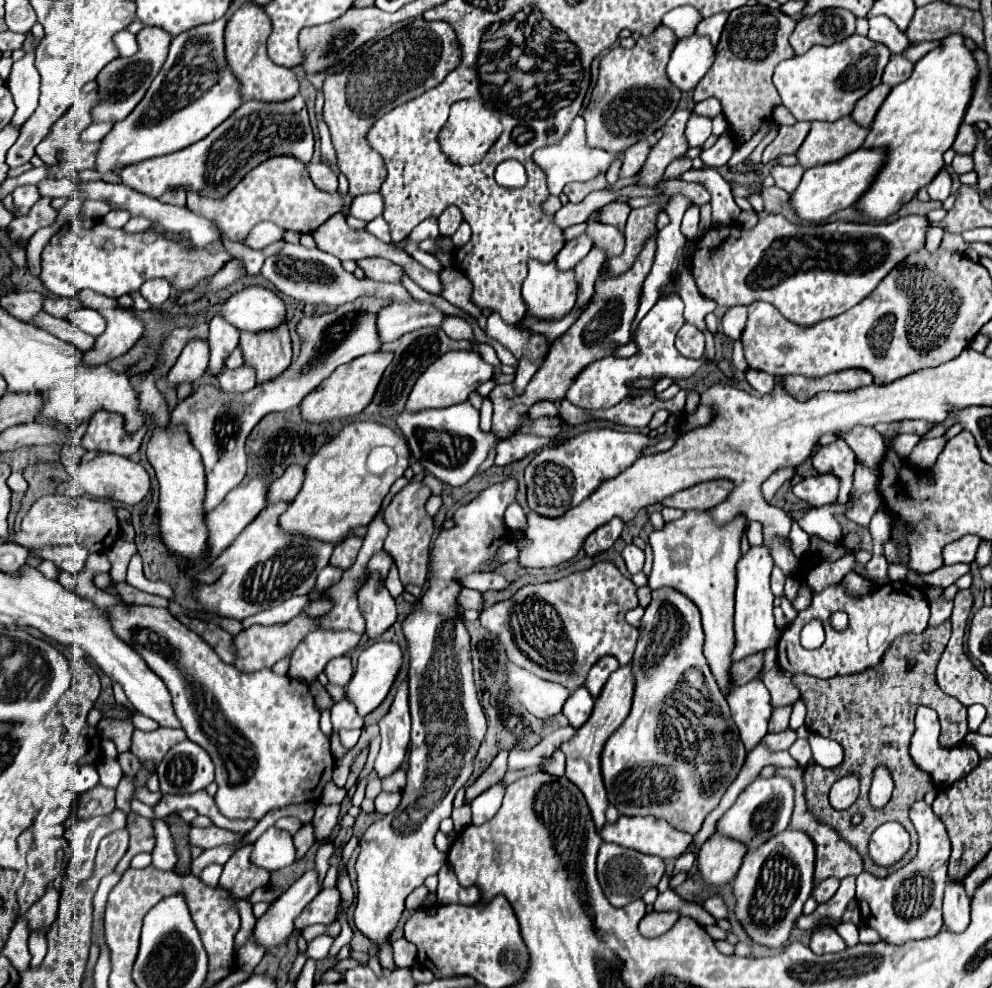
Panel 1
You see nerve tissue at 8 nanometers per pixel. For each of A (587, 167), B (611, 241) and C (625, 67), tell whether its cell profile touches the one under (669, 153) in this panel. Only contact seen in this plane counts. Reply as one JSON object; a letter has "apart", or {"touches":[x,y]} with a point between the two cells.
{"A":"apart","B":"apart","C":{"touches":[669,118]}}

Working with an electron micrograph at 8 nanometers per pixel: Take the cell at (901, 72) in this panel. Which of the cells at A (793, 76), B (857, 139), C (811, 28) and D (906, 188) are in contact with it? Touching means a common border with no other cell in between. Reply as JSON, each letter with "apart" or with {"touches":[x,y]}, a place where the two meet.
{"A":{"touches":[885,67]},"B":"apart","C":"apart","D":{"touches":[906,78]}}

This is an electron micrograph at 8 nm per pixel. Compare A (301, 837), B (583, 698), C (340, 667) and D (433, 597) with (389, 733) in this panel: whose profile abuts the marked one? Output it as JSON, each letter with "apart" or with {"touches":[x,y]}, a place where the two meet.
{"A":"apart","B":"apart","C":"apart","D":{"touches":[410,717]}}

